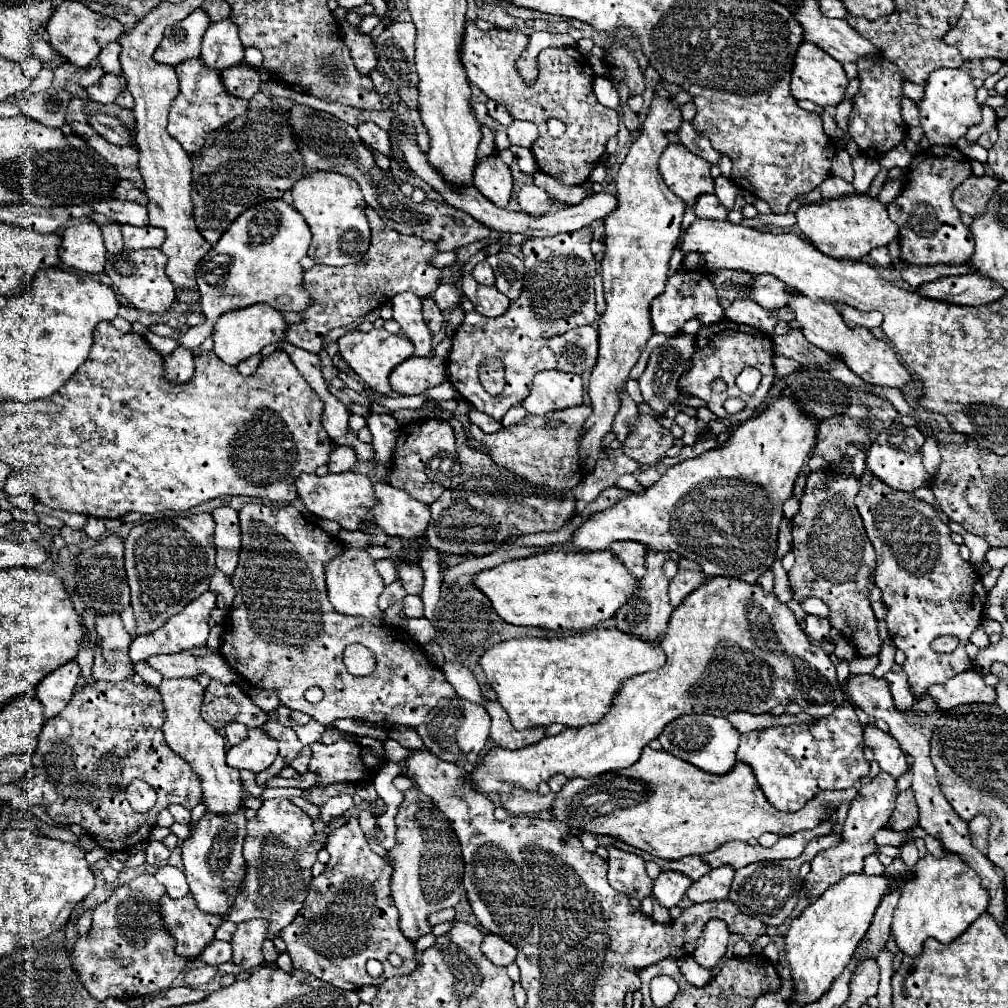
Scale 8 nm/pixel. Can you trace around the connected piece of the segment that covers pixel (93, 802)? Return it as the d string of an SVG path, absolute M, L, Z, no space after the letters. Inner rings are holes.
M96 681L94 685L80 687L70 703L56 715L54 719L48 719L38 751L32 755L32 769L24 779L18 781L18 785L24 789L24 795L28 801L46 805L48 815L62 825L80 825L84 831L88 831L90 837L94 837L100 847L106 851L120 851L128 849L148 841L150 831L156 827L156 815L172 805L180 803L186 809L192 809L200 803L200 781L196 773L188 767L184 759L180 759L166 743L162 735L164 725L164 705L160 703L160 693L150 685L134 685L132 681ZM132 779L144 779L154 787L158 793L158 801L154 809L146 813L136 813L130 803L126 801L124 789L128 781Z

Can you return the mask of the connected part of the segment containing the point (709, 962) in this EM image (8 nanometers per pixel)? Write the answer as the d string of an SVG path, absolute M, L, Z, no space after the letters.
M720 919L708 921L698 939L698 945L692 953L696 963L704 969L714 969L726 955L728 937L730 937L730 933L728 933L728 927L724 921L720 921Z

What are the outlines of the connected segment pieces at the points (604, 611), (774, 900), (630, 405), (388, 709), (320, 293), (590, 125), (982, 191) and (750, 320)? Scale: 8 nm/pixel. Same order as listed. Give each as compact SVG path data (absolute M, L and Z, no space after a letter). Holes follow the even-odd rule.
M546 551L540 555L512 559L472 577L492 603L492 609L510 625L586 631L610 617L638 591L636 579L612 551Z
M826 835L826 837L816 837L808 843L808 847L804 849L804 853L796 859L780 859L780 861L758 861L752 865L746 865L742 869L736 869L734 873L734 883L730 889L730 901L736 903L736 907L750 917L762 919L766 925L772 927L780 927L792 913L792 909L796 907L798 899L800 899L800 889L804 879L800 877L800 865L802 863L810 863L814 859L814 855L818 855L822 849L834 847L836 843L840 843L840 835Z
M620 389L620 411L616 413L616 419L612 425L612 431L616 433L616 437L628 437L628 431L632 423L636 423L636 419L638 419L636 403L628 397L624 389Z
M246 503L238 515L242 527L242 551L238 567L230 577L236 597L232 601L232 609L226 613L220 653L242 679L258 689L276 691L280 705L302 711L320 725L352 717L384 727L418 727L442 697L456 695L444 673L434 663L426 661L420 645L404 629L386 623L368 623L368 619L356 619L350 615L346 617L332 607L326 593L324 565L344 551L344 545L336 535L328 535L312 521L306 521L292 503L282 503L278 509L264 503ZM352 643L360 643L374 653L376 667L370 675L354 677L346 671L342 653ZM314 685L324 691L324 699L318 705L310 705L304 697L306 689Z
M366 207L366 217L372 229L372 241L370 249L356 265L344 265L344 267L314 265L312 269L304 271L306 291L314 297L316 303L302 313L306 317L306 323L288 327L288 341L294 343L296 347L310 353L320 353L324 337L332 329L344 327L368 315L372 309L386 305L394 295L402 291L412 291L418 297L426 297L440 285L438 279L442 277L444 271L430 267L426 263L430 255L438 253L434 243L422 241L420 237L414 235L400 235L394 229L388 229L372 207Z
M466 21L464 27L464 35L462 35L462 47L460 47L460 61L466 69L466 77L472 85L480 87L490 99L494 99L496 103L504 105L508 109L508 113L514 119L522 119L522 121L532 121L538 125L540 129L540 137L536 139L536 143L532 145L532 153L536 157L536 163L540 167L540 171L556 177L558 181L566 183L566 185L582 185L590 171L600 163L602 153L606 151L606 143L610 137L614 137L618 133L618 111L602 107L592 91L592 81L594 81L594 71L590 69L588 59L574 47L566 47L566 49L544 49L538 55L538 81L534 85L524 85L522 77L516 71L516 59L522 55L522 51L528 45L528 35L516 31L516 29L490 29L490 31L480 31L474 27L474 21ZM554 117L560 119L566 125L566 133L558 139L548 135L546 129L546 121Z
M972 175L954 189L952 201L958 207L958 211L970 217L982 215L984 207L988 205L988 199L992 199L992 195L996 193L998 183L1000 181L994 175L982 175L982 177Z
M744 293L726 309L726 319L734 323L744 323L750 327L756 327L768 335L774 335L774 327L778 323L778 317L770 313L770 309L764 309L756 305L752 299L748 299Z

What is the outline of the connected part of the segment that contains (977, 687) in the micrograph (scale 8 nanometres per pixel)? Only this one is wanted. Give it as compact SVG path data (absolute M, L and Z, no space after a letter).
M964 671L952 677L944 685L930 687L928 695L940 703L944 709L952 709L964 703L994 703L996 687L988 687L978 671Z

